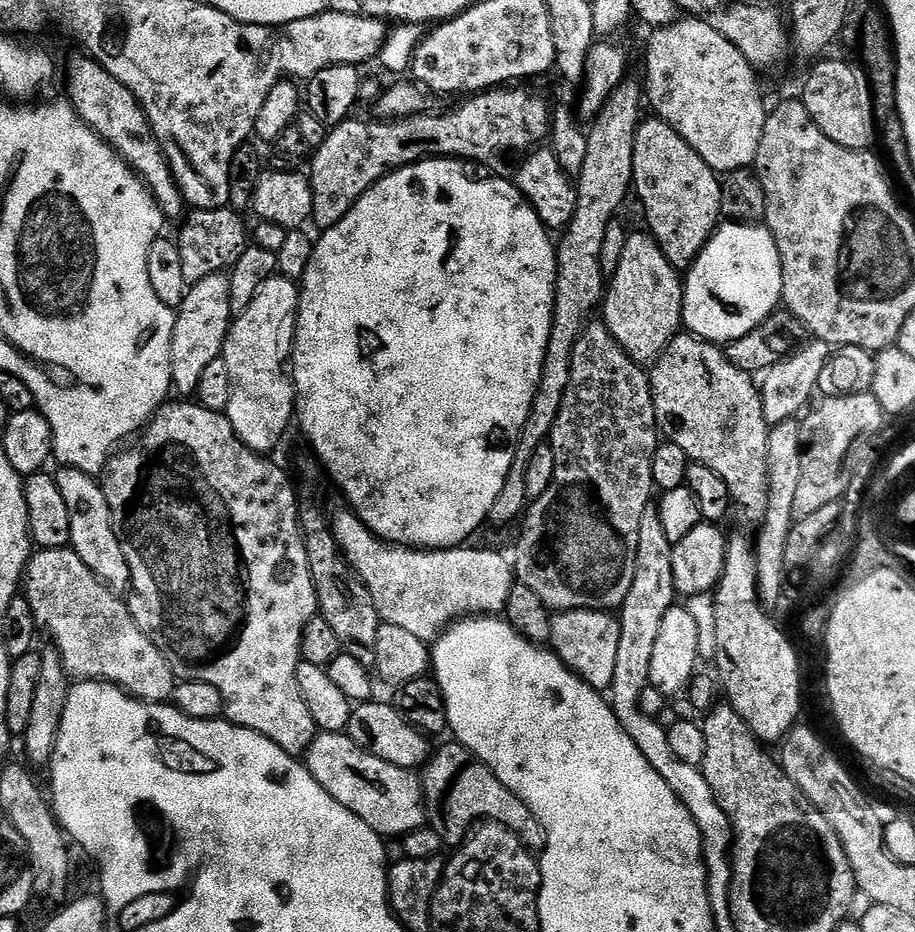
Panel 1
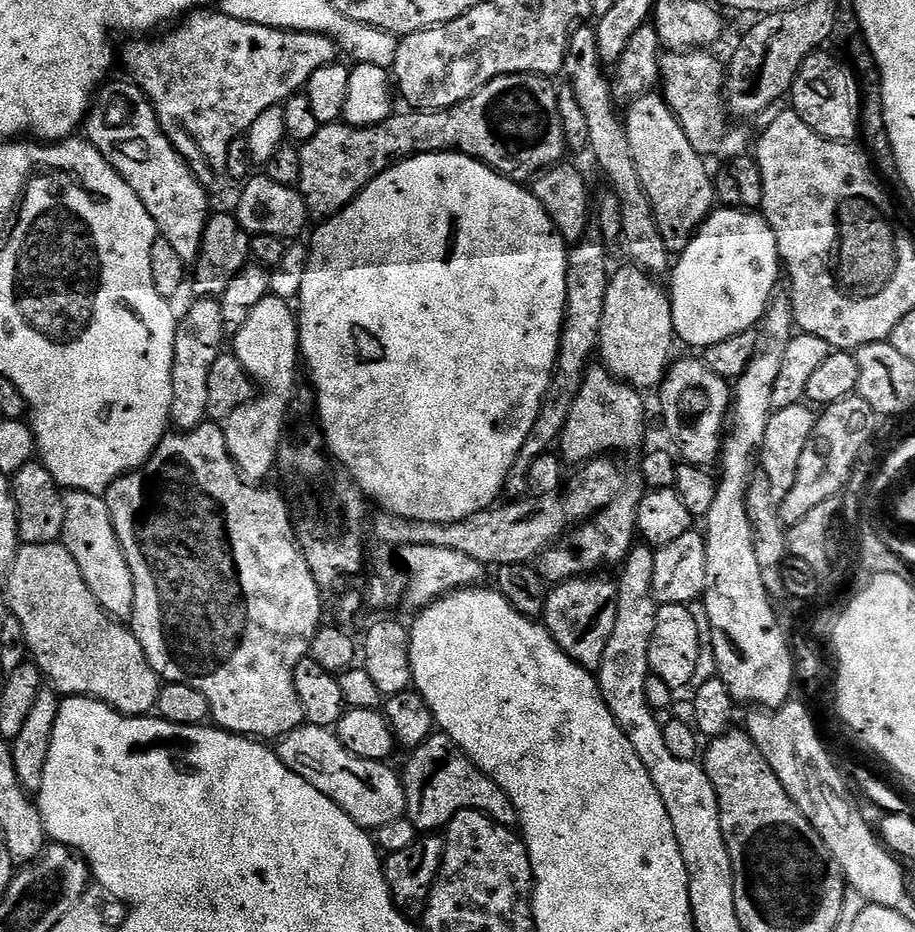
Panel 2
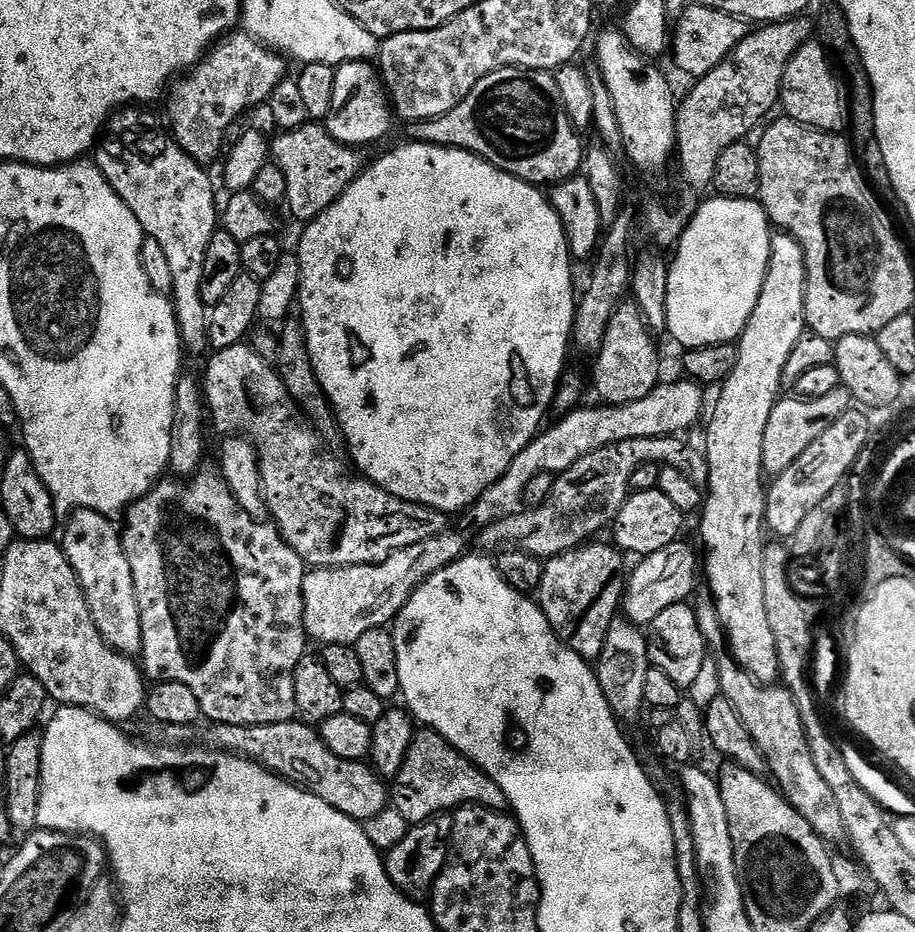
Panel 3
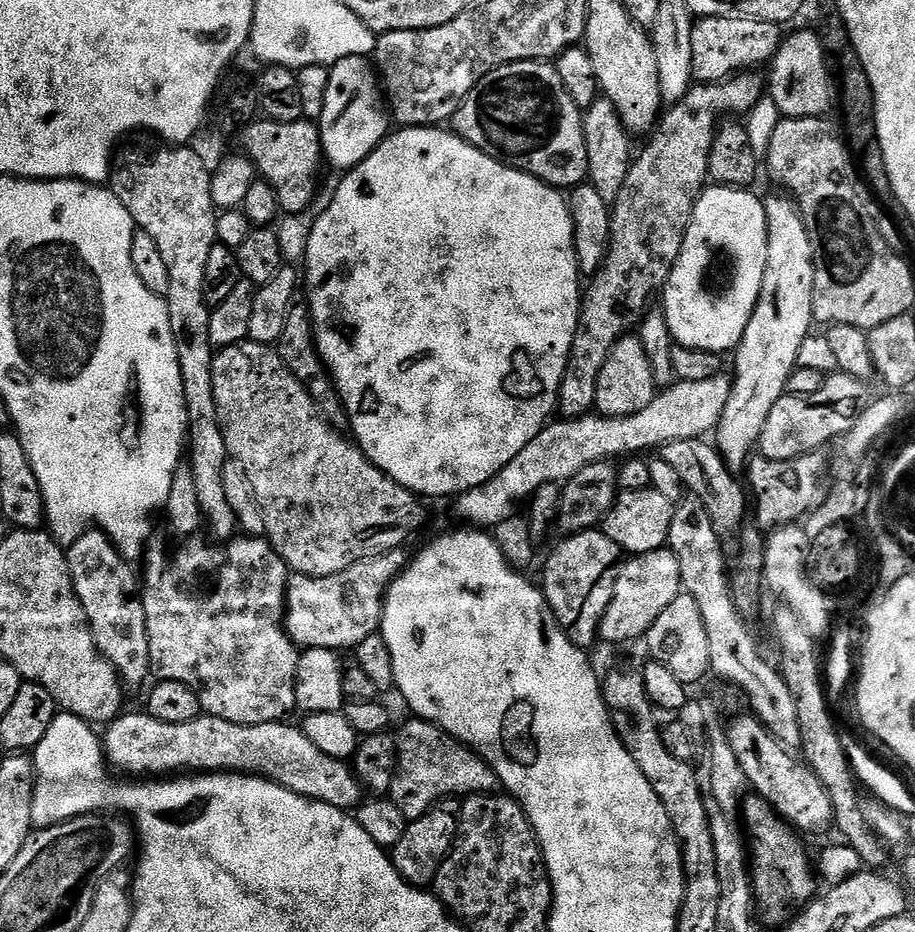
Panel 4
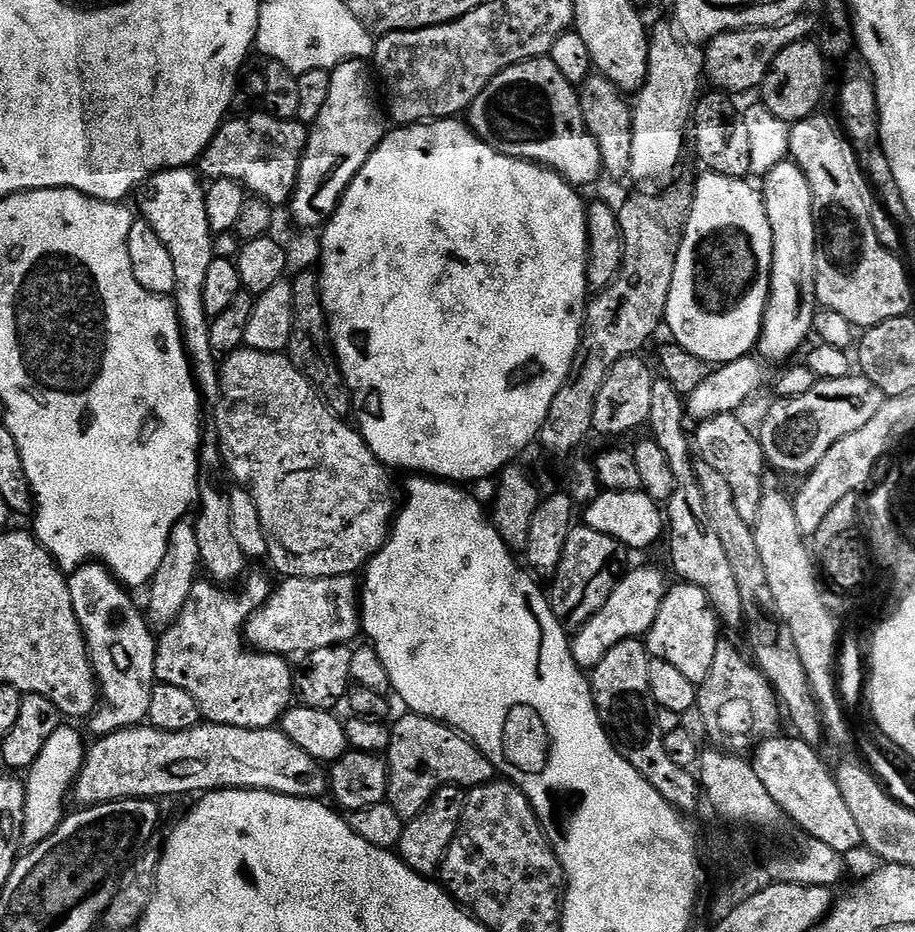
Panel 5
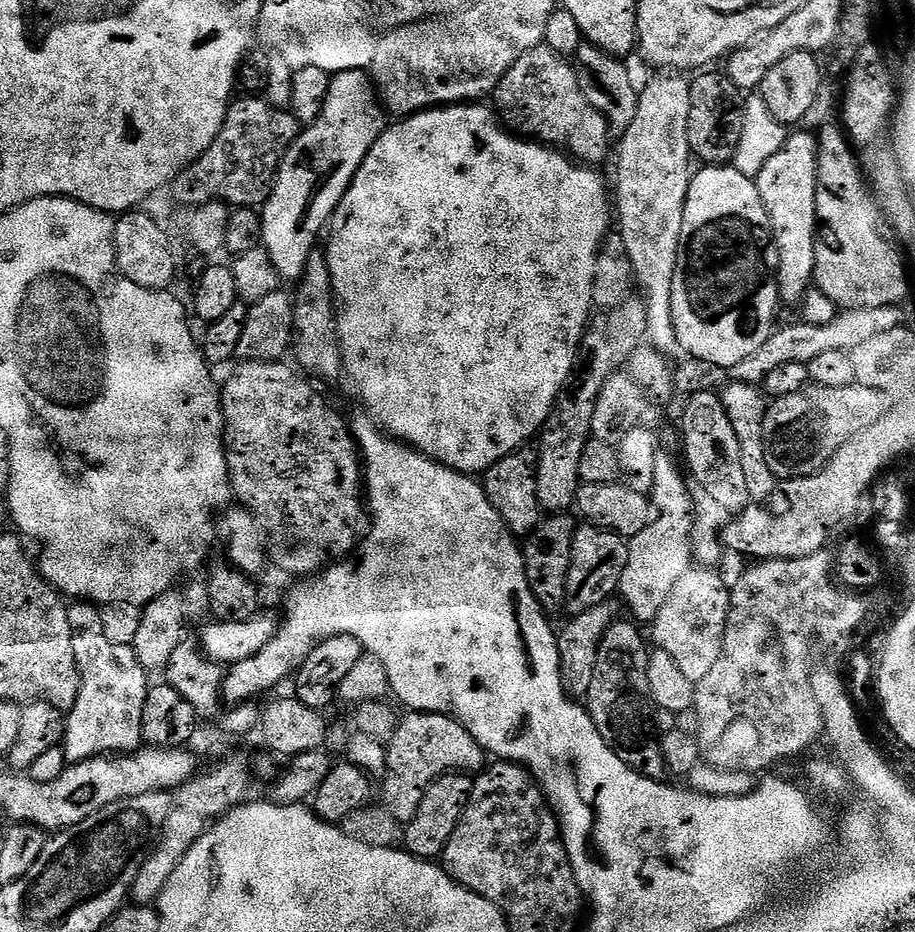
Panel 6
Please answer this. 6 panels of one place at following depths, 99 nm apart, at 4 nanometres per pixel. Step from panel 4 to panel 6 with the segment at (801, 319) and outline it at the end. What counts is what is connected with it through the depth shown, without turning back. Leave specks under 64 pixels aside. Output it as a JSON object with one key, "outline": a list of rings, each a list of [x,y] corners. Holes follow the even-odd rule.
{"outline":[[[793,131],[788,137],[788,141],[782,146],[782,150],[778,150],[778,154],[774,154],[774,158],[770,158],[770,162],[766,162],[766,166],[762,166],[762,170],[755,176],[756,189],[764,203],[764,209],[768,215],[768,221],[772,227],[772,236],[776,240],[776,249],[780,255],[780,265],[778,266],[778,286],[780,287],[780,298],[785,305],[799,305],[803,301],[804,296],[809,292],[814,284],[814,262],[816,261],[816,179],[818,178],[818,162],[816,161],[816,141],[817,137],[812,136],[808,132]]]}

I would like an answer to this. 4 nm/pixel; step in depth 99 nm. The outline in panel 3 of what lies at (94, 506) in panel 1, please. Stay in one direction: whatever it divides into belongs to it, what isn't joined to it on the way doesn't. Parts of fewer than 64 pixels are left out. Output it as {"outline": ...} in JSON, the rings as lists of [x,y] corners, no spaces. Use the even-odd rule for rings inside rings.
{"outline":[[[78,508],[67,517],[62,547],[78,582],[84,591],[94,626],[102,638],[123,656],[139,657],[144,651],[142,622],[138,610],[138,598],[134,590],[134,574],[130,574],[130,562],[124,553],[122,532],[111,519],[94,510]]]}

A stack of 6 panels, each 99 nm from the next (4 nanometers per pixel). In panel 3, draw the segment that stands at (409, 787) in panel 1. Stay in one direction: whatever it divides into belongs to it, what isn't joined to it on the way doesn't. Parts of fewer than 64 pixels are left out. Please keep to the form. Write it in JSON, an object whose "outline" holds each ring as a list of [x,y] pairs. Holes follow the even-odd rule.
{"outline":[[[287,720],[281,724],[266,726],[218,724],[211,730],[211,747],[261,764],[269,772],[274,772],[277,776],[282,776],[285,780],[322,798],[322,802],[334,806],[334,810],[346,814],[352,820],[369,820],[374,818],[374,814],[389,807],[389,785],[381,780],[367,763],[330,754],[326,742],[322,742],[319,731],[313,725]]]}

